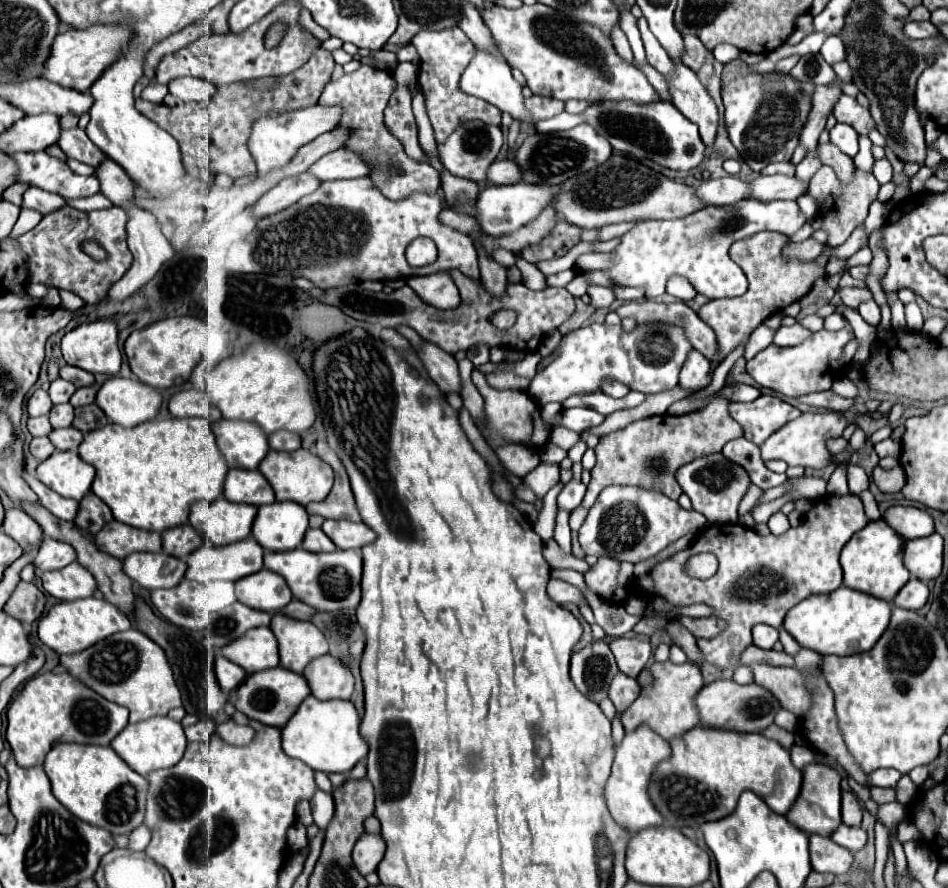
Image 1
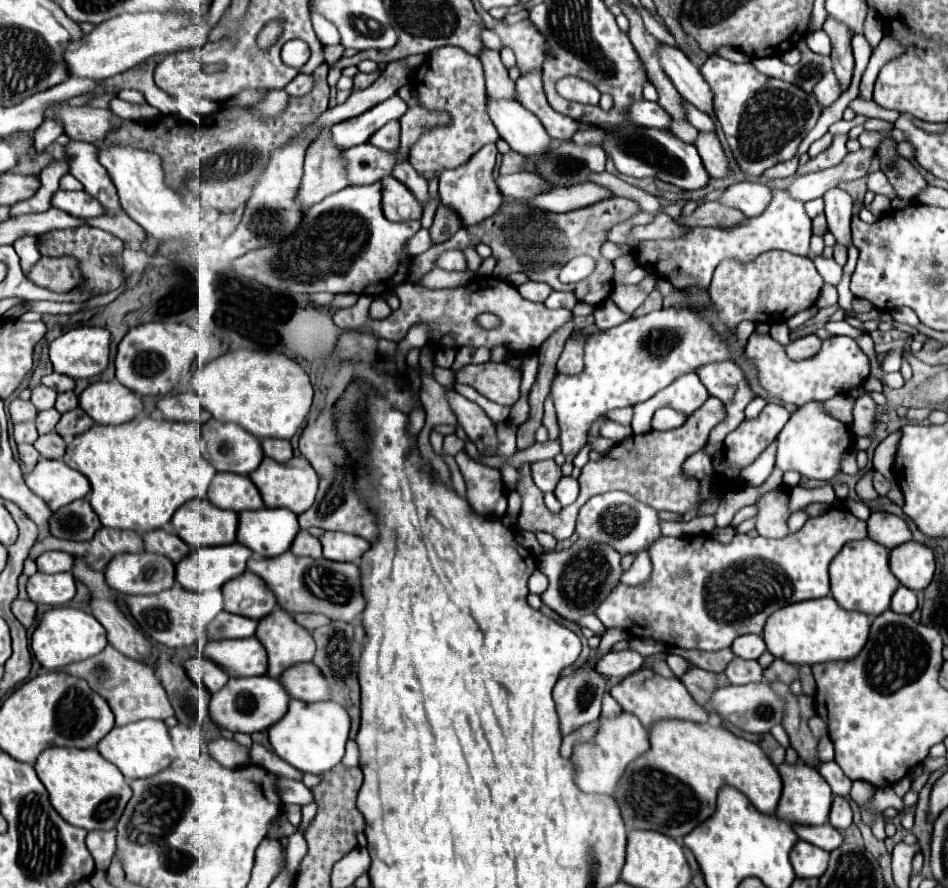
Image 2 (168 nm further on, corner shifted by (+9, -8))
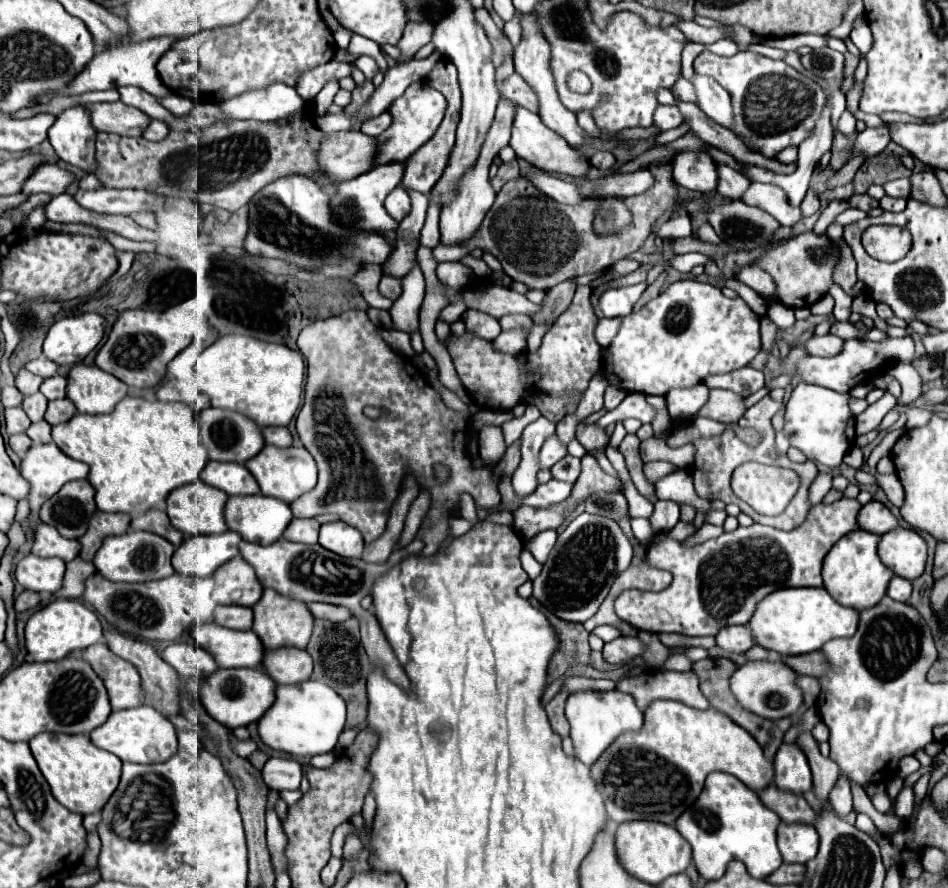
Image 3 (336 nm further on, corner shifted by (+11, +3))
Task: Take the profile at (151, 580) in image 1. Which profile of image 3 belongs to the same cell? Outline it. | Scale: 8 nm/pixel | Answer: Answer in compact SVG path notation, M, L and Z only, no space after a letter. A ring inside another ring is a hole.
M126 532L124 536L110 536L94 556L96 570L114 582L150 582L174 574L170 556L174 546L152 532Z

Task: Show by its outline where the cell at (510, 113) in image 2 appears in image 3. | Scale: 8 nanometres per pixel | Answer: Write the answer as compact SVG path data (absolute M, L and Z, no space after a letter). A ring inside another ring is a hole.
M522 106L516 108L514 114L514 122L512 122L512 138L510 138L510 146L514 148L518 158L528 160L530 164L534 164L536 168L544 170L544 172L560 172L560 174L568 174L568 176L578 176L584 178L588 176L590 164L584 156L580 156L576 150L572 150L572 146L554 130L550 130L536 112L530 112Z

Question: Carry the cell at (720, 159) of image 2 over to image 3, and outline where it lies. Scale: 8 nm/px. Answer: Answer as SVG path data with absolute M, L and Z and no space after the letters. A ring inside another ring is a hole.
M716 164L716 168L718 168L718 192L726 198L740 198L744 194L744 188L748 188L750 180L742 172L726 164Z

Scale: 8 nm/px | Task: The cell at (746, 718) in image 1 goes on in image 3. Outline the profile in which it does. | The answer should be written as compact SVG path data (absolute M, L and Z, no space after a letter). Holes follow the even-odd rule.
M748 662L740 666L730 678L730 690L740 702L742 708L754 712L768 720L780 720L786 716L794 716L802 706L802 692L796 686L796 672L792 672L786 664L780 662Z

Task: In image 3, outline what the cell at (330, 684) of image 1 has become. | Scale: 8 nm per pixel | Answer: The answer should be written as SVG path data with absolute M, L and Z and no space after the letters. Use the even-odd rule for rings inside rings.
M280 648L280 652L266 652L262 660L264 670L280 686L302 684L312 678L312 656L300 648Z

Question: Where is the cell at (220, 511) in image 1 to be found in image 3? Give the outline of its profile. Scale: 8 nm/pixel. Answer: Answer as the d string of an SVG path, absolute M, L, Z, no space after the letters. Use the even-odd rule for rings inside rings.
M196 480L194 484L186 484L184 488L178 488L168 496L166 500L166 512L170 516L170 522L176 530L184 532L184 536L196 536L200 534L222 534L228 530L226 520L224 520L224 506L226 506L228 494L208 486L202 480Z

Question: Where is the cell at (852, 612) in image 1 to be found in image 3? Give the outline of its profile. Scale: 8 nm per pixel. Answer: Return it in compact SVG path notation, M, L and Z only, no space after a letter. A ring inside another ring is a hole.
M784 588L780 592L772 592L758 604L748 628L752 628L752 634L760 646L782 656L796 656L814 652L828 640L854 636L858 620L860 612L838 604L826 588Z

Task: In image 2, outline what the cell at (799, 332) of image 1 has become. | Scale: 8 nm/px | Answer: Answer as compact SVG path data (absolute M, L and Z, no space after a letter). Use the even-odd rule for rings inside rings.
M806 335L806 337L800 337L796 341L792 341L788 347L786 347L786 355L794 361L802 361L802 359L810 359L810 355L816 355L822 347L822 339L816 337L816 335Z

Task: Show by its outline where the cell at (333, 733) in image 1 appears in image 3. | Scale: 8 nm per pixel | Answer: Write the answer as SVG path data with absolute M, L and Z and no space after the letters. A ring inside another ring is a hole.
M308 680L296 686L276 688L276 704L272 704L266 716L258 720L258 734L262 742L274 750L282 750L292 756L316 756L334 750L338 736L344 730L344 722L346 702L342 696L326 684Z

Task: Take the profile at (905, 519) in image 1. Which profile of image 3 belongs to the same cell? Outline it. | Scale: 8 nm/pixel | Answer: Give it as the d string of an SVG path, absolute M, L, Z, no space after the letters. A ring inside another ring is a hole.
M872 500L866 506L862 506L862 510L858 512L858 526L862 530L882 536L882 534L898 528L898 520L882 502Z

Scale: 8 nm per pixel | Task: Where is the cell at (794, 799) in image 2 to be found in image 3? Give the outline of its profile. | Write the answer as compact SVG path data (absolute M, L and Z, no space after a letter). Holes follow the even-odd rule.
M782 744L774 756L776 780L774 784L780 790L806 794L812 790L812 772L806 756L796 744Z

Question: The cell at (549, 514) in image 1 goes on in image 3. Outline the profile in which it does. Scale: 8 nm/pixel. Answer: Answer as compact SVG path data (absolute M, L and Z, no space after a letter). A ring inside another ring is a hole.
M552 436L544 442L544 446L538 454L538 466L540 466L540 470L550 470L564 456L566 456L566 446L558 440L558 436Z

